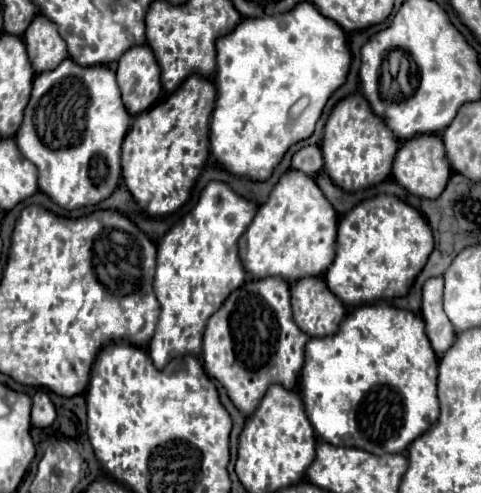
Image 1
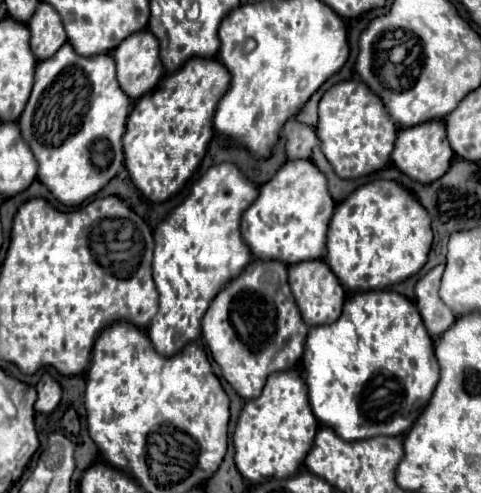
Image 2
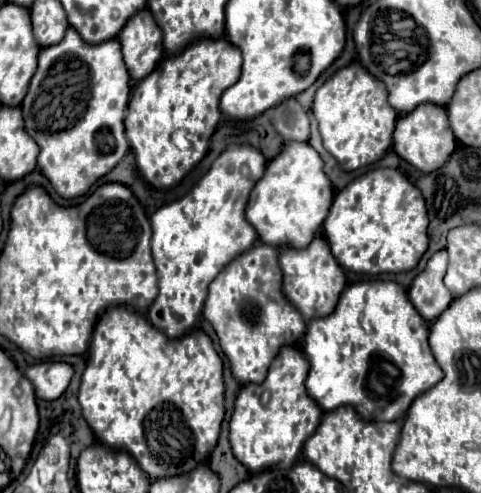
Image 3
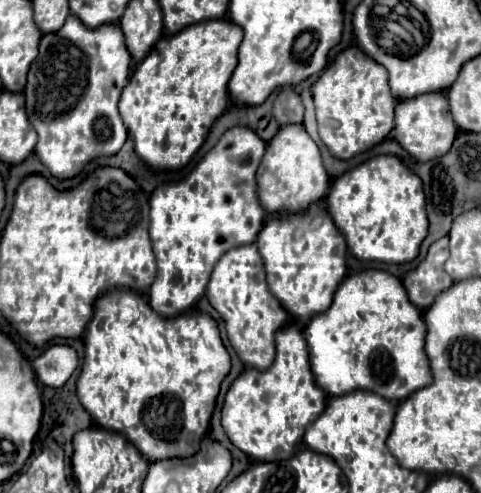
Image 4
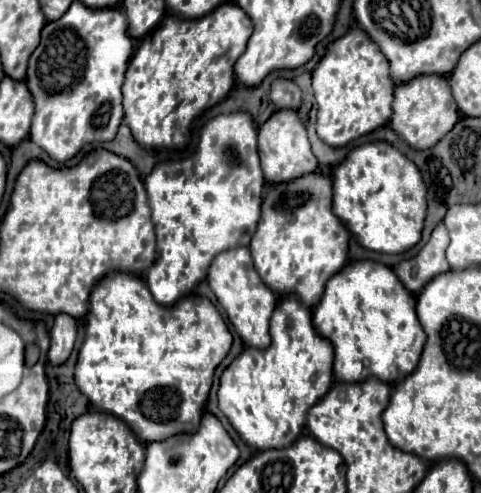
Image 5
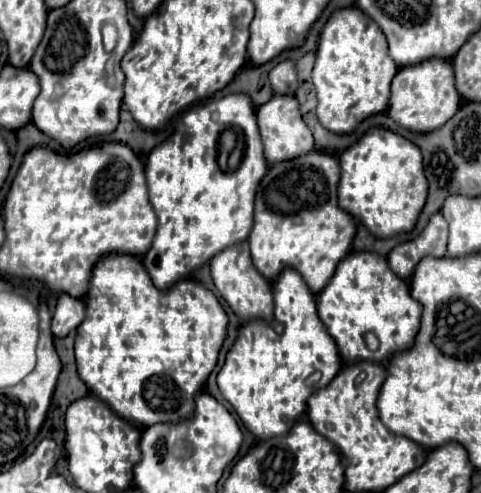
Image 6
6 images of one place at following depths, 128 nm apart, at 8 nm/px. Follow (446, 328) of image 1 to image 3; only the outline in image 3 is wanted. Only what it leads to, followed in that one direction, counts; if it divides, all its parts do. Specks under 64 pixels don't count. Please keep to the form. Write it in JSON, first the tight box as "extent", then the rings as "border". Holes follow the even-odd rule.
{"extent":[408,250,452,322],"border":[[[438,250],[426,264],[426,268],[412,280],[408,290],[414,308],[422,314],[424,320],[432,322],[448,308],[452,294],[444,286],[444,274],[448,266],[446,250]]]}

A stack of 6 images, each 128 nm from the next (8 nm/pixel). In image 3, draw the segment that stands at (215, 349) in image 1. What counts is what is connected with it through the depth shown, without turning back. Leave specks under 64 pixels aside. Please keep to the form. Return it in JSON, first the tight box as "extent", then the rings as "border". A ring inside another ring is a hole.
{"extent":[204,244,306,384],"border":[[[256,244],[248,252],[242,252],[232,262],[228,262],[214,282],[208,288],[208,298],[204,304],[204,316],[214,326],[220,346],[232,364],[232,374],[238,382],[254,382],[260,384],[266,378],[266,372],[280,352],[284,344],[296,344],[296,340],[304,334],[306,322],[300,312],[284,298],[280,298],[280,268],[278,268],[278,252],[276,248],[268,248],[268,244]]]}

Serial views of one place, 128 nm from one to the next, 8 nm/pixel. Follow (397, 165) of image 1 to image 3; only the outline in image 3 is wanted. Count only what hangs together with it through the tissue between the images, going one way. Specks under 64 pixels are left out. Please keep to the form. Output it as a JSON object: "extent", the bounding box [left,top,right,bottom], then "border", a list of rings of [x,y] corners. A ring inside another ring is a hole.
{"extent":[392,104,456,172],"border":[[[420,104],[420,108],[416,108],[416,112],[408,112],[408,116],[398,116],[392,148],[406,162],[420,168],[420,172],[438,170],[456,148],[456,136],[448,124],[446,108],[436,108],[436,104]]]}

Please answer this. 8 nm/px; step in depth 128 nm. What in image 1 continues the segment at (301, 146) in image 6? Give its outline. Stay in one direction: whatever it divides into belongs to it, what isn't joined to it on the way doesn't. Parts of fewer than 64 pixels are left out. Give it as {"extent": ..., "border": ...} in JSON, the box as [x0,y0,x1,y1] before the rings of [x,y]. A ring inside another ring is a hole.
{"extent":[240,168,338,282],"border":[[[290,168],[274,184],[268,200],[240,236],[240,260],[250,278],[282,276],[286,282],[294,282],[304,276],[324,276],[334,258],[336,224],[338,214],[316,180]]]}

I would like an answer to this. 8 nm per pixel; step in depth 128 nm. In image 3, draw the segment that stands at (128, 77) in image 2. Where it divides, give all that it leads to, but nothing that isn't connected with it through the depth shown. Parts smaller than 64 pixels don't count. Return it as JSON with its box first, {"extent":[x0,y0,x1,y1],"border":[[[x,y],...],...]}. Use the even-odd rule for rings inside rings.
{"extent":[118,8,164,80],"border":[[[144,8],[144,12],[136,12],[136,16],[128,20],[118,34],[118,40],[124,54],[124,64],[134,80],[148,76],[164,56],[162,30],[148,8]]]}

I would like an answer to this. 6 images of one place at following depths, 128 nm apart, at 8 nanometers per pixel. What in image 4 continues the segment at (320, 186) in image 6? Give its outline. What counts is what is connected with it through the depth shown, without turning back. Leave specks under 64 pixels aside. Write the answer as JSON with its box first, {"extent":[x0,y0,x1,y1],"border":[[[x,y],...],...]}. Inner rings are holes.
{"extent":[256,204,346,322],"border":[[[312,204],[308,214],[302,216],[274,216],[268,218],[264,228],[258,232],[256,246],[264,260],[266,280],[270,292],[284,304],[284,308],[298,320],[306,322],[314,314],[324,312],[336,286],[346,276],[346,244],[344,236],[332,218],[328,216],[324,204]],[[322,212],[322,224],[316,224],[316,214]]]}

